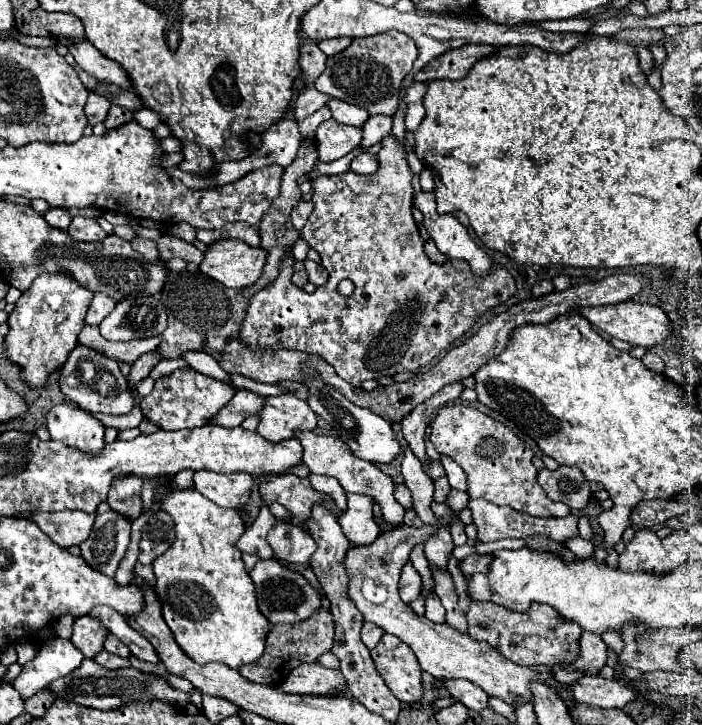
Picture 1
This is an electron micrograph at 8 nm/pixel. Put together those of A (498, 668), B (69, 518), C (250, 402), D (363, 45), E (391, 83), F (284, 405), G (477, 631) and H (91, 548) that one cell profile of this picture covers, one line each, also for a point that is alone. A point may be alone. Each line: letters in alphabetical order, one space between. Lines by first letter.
A
B
C
D E
F
G
H

